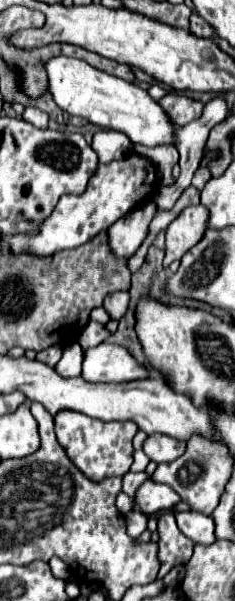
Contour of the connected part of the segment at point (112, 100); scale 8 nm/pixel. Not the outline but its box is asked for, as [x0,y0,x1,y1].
[47,56,177,148]

